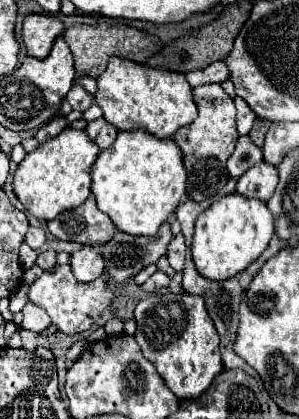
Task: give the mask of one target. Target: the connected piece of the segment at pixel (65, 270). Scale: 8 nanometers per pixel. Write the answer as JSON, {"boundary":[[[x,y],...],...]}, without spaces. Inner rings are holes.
{"boundary":[[[54,265],[52,269],[44,271],[32,285],[30,285],[30,293],[28,293],[28,299],[42,307],[50,319],[52,319],[52,325],[56,325],[62,333],[66,335],[78,335],[78,333],[84,333],[92,327],[92,323],[98,321],[98,317],[102,315],[102,311],[112,303],[114,295],[112,291],[108,289],[106,285],[106,279],[96,279],[92,283],[82,283],[82,281],[76,281],[72,271],[70,271],[70,265]]]}

